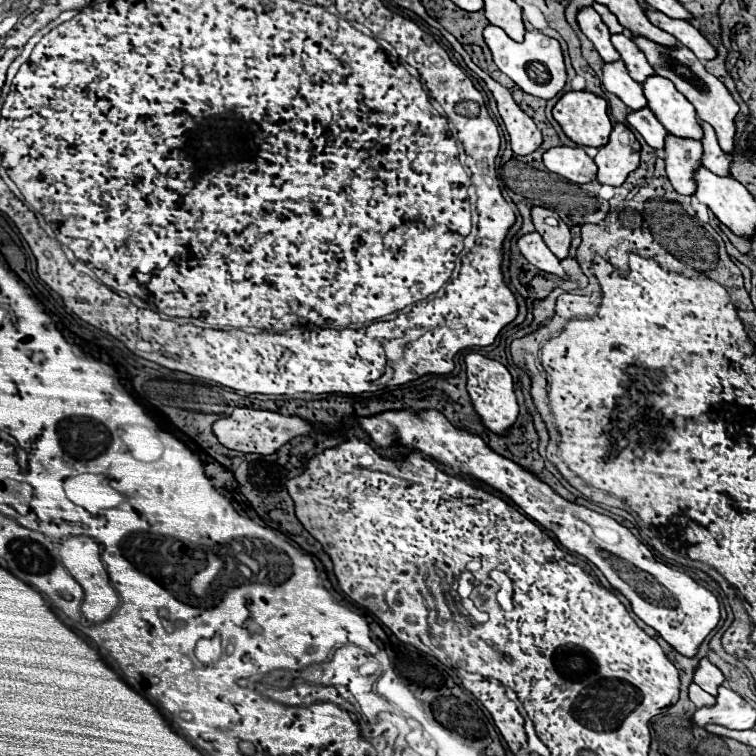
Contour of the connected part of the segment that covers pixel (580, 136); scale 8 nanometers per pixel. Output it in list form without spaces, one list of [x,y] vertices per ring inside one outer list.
[[[567,91],[553,107],[553,117],[577,145],[601,147],[609,141],[613,129],[607,101],[589,91]]]

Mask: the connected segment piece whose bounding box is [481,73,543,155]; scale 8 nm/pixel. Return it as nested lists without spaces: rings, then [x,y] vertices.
[[[487,73],[481,79],[487,83],[489,91],[493,93],[493,97],[497,101],[499,115],[501,115],[505,127],[507,127],[513,153],[515,155],[529,155],[529,153],[533,153],[543,143],[541,131],[537,129],[533,119],[527,113],[521,111],[521,107],[513,101],[513,95],[509,93],[509,89],[505,89],[501,83],[497,83]]]

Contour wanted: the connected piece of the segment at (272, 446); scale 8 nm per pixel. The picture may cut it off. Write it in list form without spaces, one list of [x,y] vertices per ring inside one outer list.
[[[237,407],[229,417],[223,417],[213,425],[213,433],[225,447],[243,453],[259,453],[259,455],[271,455],[281,445],[295,439],[297,435],[309,435],[313,431],[315,425],[299,415],[283,415],[277,411],[263,411],[263,409],[249,409],[249,407]]]

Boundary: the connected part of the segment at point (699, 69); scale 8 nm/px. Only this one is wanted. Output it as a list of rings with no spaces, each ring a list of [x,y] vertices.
[[[629,29],[623,31],[625,35],[629,35],[633,39],[633,43],[645,53],[647,61],[651,63],[651,67],[655,69],[657,75],[663,75],[667,79],[671,79],[675,83],[675,87],[693,103],[695,111],[697,111],[697,117],[701,121],[707,121],[715,133],[717,133],[717,139],[719,139],[719,145],[725,153],[733,153],[733,135],[735,135],[735,115],[739,113],[739,105],[735,103],[735,99],[731,97],[731,93],[727,91],[727,87],[715,77],[711,75],[703,63],[693,55],[693,51],[685,45],[675,45],[675,47],[667,47],[667,45],[659,45],[647,37],[637,37],[633,35]]]

